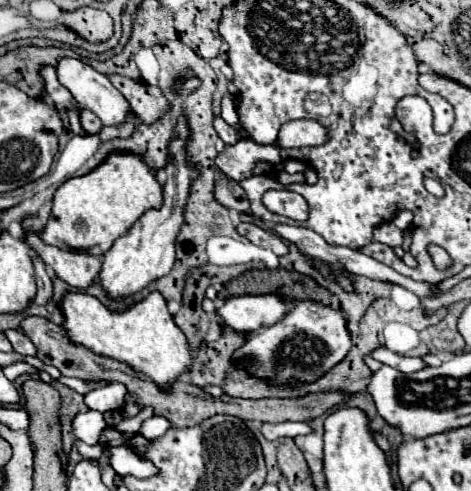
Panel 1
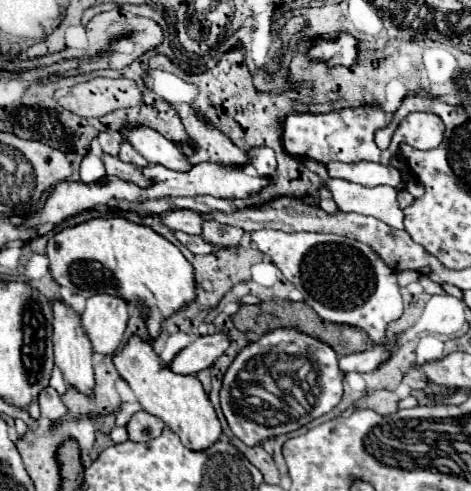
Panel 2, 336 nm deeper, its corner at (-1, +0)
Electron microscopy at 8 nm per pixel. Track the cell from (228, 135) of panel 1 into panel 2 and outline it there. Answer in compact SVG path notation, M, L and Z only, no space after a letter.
M252 147L248 151L248 157L250 157L250 165L254 165L258 175L270 177L276 171L276 157L274 157L272 149L268 149L268 147Z

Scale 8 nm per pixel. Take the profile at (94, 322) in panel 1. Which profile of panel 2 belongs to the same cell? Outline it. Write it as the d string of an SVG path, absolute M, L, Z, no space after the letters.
M132 335L130 341L122 347L122 351L112 357L112 361L120 377L126 379L126 383L138 397L142 409L158 415L174 433L178 433L178 437L188 449L206 449L218 441L222 427L196 375L176 375L168 365L162 363L152 343L144 341L140 335Z

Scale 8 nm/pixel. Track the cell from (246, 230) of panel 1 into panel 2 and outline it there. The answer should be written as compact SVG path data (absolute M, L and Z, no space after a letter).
M182 231L174 233L176 239L186 245L192 253L200 253L200 255L208 255L208 253L216 253L218 247L214 243L204 243L204 239L200 235L184 235Z

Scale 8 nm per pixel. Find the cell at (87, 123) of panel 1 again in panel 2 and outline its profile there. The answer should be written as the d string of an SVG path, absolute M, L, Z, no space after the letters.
M100 133L98 135L98 143L102 147L104 153L110 153L110 155L118 155L118 149L120 149L120 139L112 133Z

